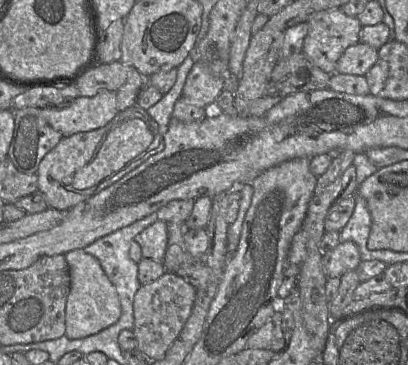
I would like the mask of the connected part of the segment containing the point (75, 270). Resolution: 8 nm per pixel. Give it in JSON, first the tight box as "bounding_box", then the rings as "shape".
{"bounding_box":[65,249,121,339],"shape":[[[83,249],[65,254],[70,270],[71,290],[66,303],[66,331],[69,339],[82,339],[115,324],[121,316],[121,304],[114,285],[99,261]]]}

